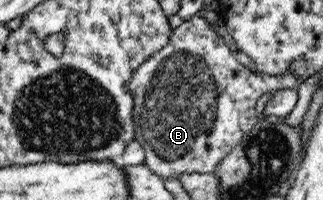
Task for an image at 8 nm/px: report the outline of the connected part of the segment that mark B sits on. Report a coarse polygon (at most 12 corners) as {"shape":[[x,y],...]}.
{"shape":[[185,23],[129,81],[161,178],[213,174],[294,75]]}

